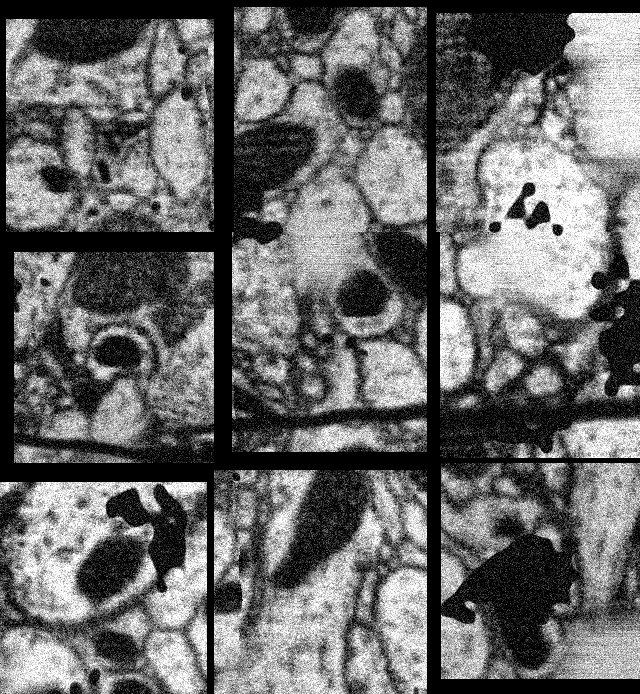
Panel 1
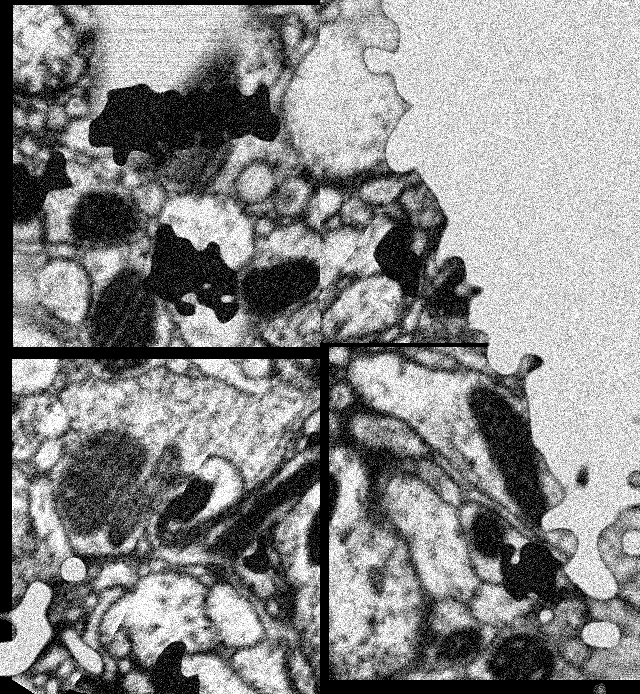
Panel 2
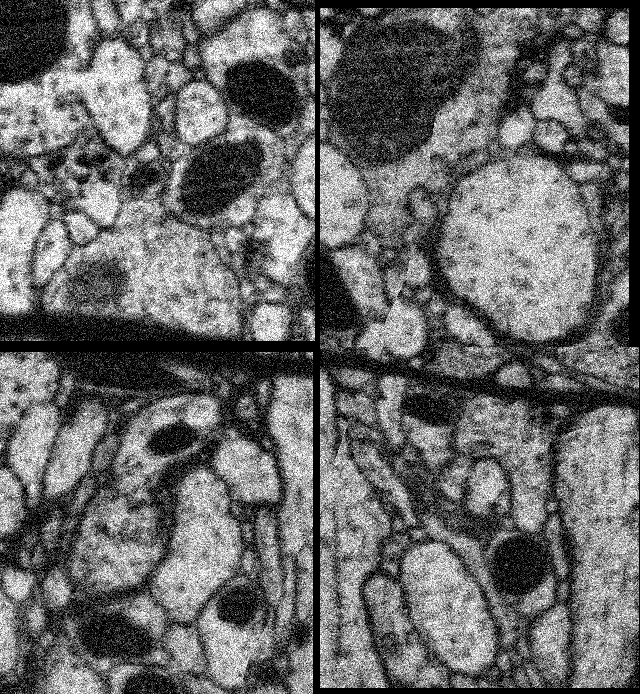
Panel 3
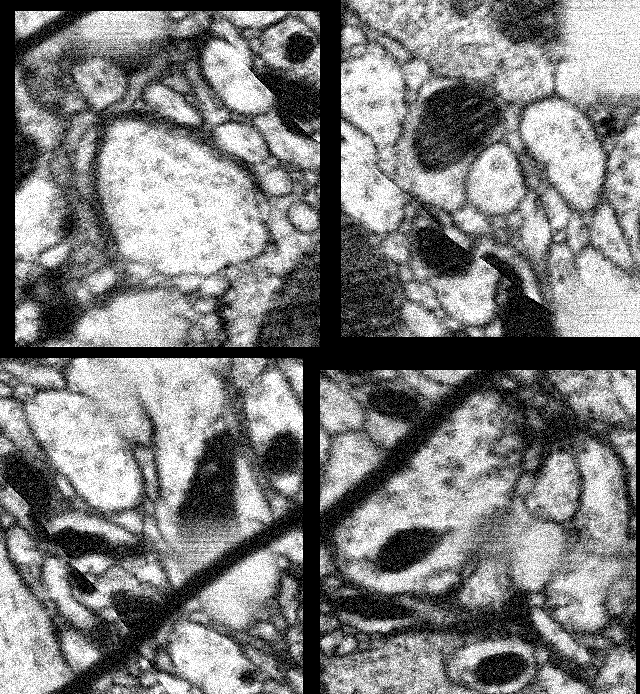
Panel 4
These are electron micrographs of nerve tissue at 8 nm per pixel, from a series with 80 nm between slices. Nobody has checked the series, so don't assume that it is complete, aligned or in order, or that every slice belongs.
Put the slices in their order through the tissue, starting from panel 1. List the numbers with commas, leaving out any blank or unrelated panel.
1, 4, 2, 3

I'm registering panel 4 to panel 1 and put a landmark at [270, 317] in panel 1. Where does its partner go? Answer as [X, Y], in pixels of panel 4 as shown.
[353, 691]

